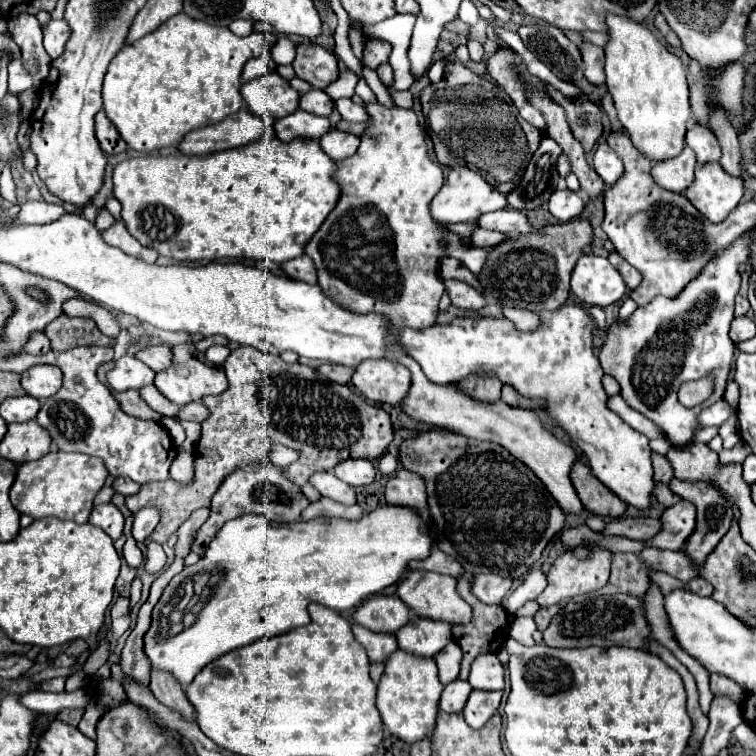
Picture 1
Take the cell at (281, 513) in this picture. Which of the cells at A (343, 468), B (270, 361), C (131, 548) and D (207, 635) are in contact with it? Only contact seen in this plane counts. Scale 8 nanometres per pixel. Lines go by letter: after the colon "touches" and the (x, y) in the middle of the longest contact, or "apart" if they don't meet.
A: apart
B: touches (232, 473)
C: apart
D: touches (243, 515)

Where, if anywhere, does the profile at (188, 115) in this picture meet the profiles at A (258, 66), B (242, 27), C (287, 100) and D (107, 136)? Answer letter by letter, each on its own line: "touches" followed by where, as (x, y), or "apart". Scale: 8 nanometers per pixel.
A: touches (241, 74)
B: touches (239, 35)
C: touches (241, 95)
D: touches (116, 127)

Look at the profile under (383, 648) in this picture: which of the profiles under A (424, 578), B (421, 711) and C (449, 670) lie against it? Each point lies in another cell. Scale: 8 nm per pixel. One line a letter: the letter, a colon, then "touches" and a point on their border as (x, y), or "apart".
A: apart
B: touches (390, 653)
C: apart

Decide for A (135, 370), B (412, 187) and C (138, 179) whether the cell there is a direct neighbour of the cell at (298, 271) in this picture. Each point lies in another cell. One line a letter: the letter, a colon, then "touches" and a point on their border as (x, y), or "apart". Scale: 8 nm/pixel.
A: apart
B: touches (313, 264)
C: touches (292, 259)

